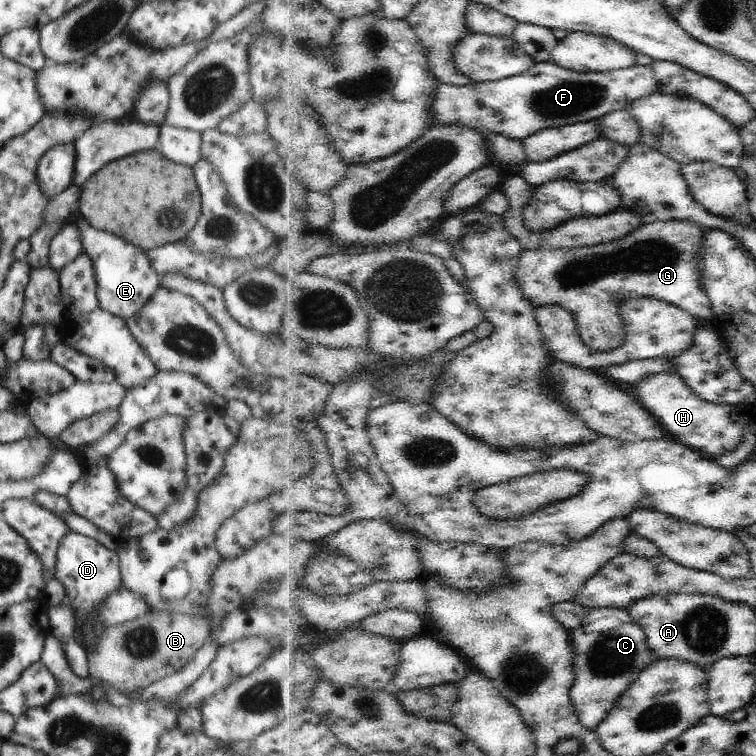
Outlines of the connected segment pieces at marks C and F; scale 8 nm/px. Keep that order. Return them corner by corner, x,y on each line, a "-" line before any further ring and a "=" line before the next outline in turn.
594,607
577,630
571,632
576,652
577,680
571,696
581,722
598,731
612,716
623,695
660,658
648,643
647,631
635,622
630,610
621,607
=
549,61
548,63
538,63
528,73
509,77
502,81
487,81
470,85
442,83
437,87
439,93
433,106
435,122
432,127
461,123
478,129
480,132
499,133
524,142
543,129
598,121
609,113
620,111
622,108
628,109
630,104
640,98
653,96
659,92
661,87
659,80
656,79
656,74
652,65
635,65
628,69
617,69
608,73
580,73

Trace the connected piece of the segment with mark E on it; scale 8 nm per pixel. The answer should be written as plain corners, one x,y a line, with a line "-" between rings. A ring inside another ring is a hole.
76,211
72,219
78,226
82,250
88,254
95,266
97,286
97,300
99,308
122,321
133,319
135,315
152,299
152,296
161,286
160,278
152,268
148,255
132,244
124,244
122,238
114,234
104,234
104,230
96,230
88,224

